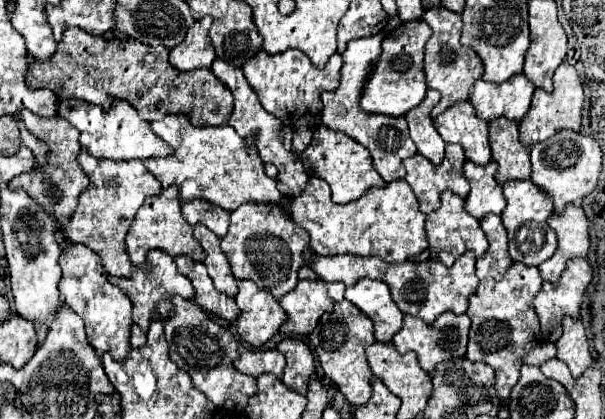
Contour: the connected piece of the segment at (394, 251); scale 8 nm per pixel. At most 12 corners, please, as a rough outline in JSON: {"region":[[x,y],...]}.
{"region":[[311,176],[291,216],[321,256],[419,256],[425,214],[405,180],[349,204]]}

